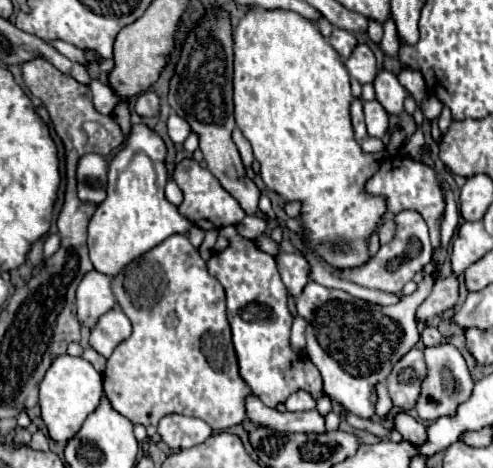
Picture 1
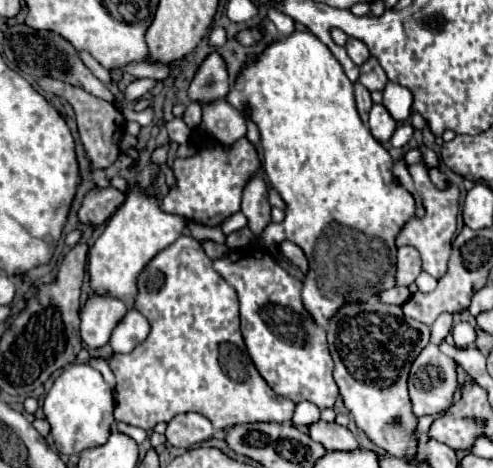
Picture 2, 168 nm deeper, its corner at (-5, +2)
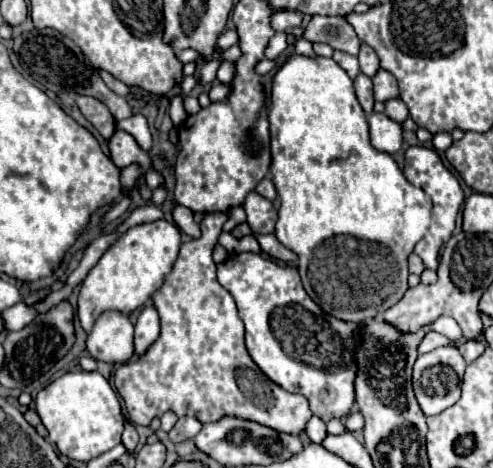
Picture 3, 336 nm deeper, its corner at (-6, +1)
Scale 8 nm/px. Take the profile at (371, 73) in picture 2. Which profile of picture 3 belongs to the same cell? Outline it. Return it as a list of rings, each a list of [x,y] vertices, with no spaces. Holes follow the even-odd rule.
[[[378,70],[376,76],[372,78],[372,84],[374,84],[374,98],[380,102],[386,102],[386,100],[398,96],[396,78],[386,70]]]

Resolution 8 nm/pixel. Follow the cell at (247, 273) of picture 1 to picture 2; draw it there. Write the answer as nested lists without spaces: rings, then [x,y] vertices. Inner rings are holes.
[[[255,247],[231,251],[217,259],[213,267],[239,295],[241,331],[249,357],[271,389],[295,403],[311,401],[319,409],[333,407],[339,387],[333,379],[335,365],[327,345],[327,331],[303,307],[301,281]]]

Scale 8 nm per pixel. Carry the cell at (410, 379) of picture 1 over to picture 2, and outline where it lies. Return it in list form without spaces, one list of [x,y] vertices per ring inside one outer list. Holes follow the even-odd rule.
[[[427,345],[411,365],[411,373],[409,373],[409,395],[413,401],[413,413],[417,417],[423,417],[423,415],[437,415],[449,409],[455,401],[457,385],[459,383],[457,383],[455,359],[441,353],[437,345]]]

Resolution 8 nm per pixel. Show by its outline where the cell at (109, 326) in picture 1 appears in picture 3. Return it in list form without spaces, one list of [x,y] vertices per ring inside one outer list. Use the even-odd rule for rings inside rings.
[[[146,306],[136,320],[136,334],[134,334],[134,352],[140,356],[148,350],[148,346],[158,338],[160,334],[160,320],[154,306]]]

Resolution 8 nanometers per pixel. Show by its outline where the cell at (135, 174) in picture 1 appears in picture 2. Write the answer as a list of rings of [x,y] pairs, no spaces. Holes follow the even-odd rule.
[[[131,187],[127,191],[125,203],[111,217],[99,239],[89,251],[89,283],[93,293],[103,297],[135,297],[137,295],[137,277],[145,269],[145,265],[165,247],[181,237],[185,229],[185,219],[163,213],[159,203],[153,197],[147,197],[139,191],[139,187]]]

